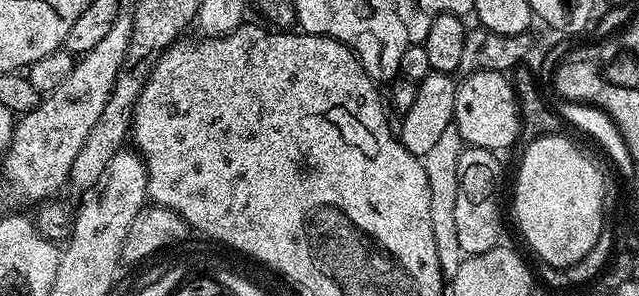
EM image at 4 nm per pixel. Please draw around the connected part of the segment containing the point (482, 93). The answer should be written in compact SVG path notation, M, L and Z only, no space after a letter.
M478 69L476 73L466 74L462 80L458 82L453 123L464 146L500 151L499 149L507 149L511 144L516 144L520 140L520 112L515 86L508 74Z

